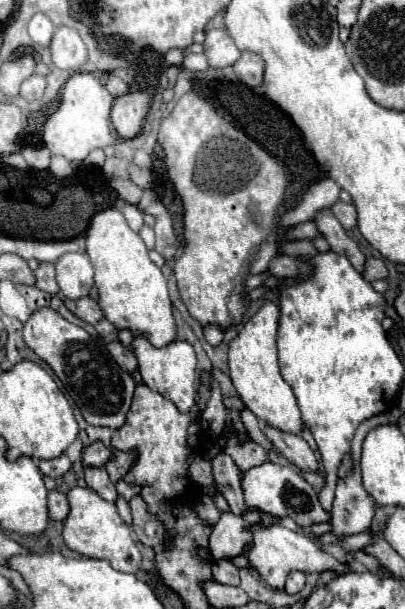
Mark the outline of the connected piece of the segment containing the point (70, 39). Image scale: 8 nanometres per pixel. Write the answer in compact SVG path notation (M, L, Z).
M58 28L50 42L50 52L52 64L56 66L58 62L64 66L60 70L78 70L86 62L86 46L74 28Z

